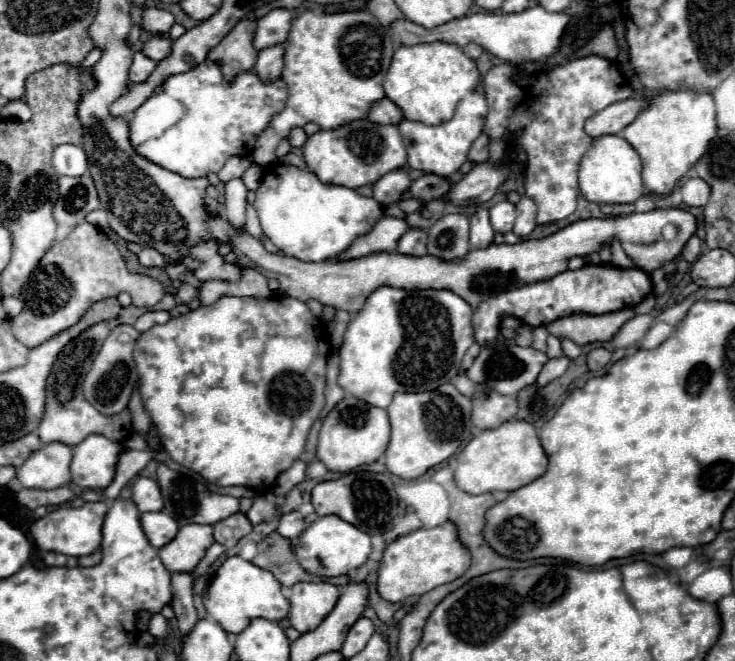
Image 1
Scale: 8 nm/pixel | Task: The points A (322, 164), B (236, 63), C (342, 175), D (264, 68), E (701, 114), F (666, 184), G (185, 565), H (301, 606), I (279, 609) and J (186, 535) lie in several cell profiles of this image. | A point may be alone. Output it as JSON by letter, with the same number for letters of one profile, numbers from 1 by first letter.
{"A":1,"B":2,"C":1,"D":3,"E":4,"F":4,"G":5,"H":6,"I":7,"J":5}

